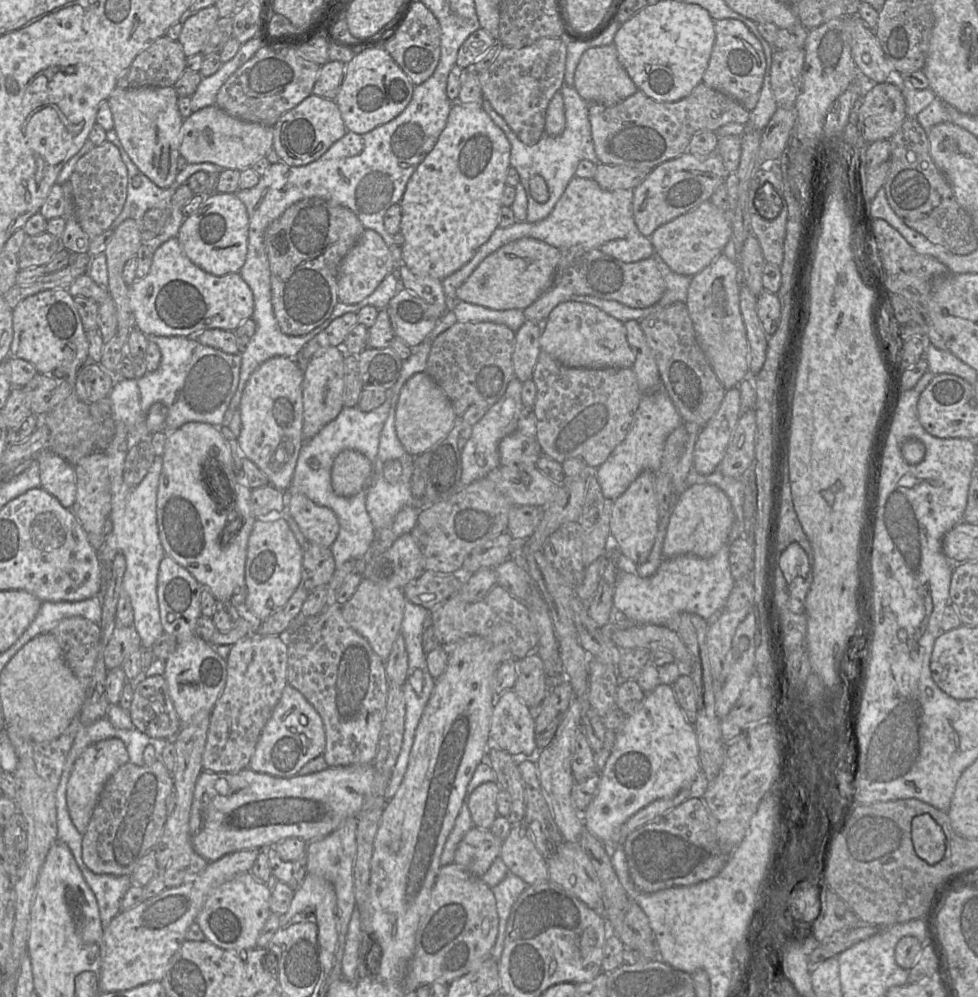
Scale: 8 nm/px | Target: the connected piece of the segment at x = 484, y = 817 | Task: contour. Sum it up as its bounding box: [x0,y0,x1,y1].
[468,782,501,830]

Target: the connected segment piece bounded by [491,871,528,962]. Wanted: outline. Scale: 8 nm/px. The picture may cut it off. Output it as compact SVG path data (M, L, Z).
M508 871L506 877L498 885L491 888L496 900L496 908L499 917L499 930L495 945L491 951L491 957L498 962L504 948L506 925L511 908L527 887L527 883Z

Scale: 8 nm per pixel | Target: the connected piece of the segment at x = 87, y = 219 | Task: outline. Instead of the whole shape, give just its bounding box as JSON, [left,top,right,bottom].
[70,140,128,240]

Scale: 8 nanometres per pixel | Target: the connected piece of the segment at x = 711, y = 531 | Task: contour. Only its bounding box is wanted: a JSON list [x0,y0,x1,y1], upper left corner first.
[663,484,735,558]

